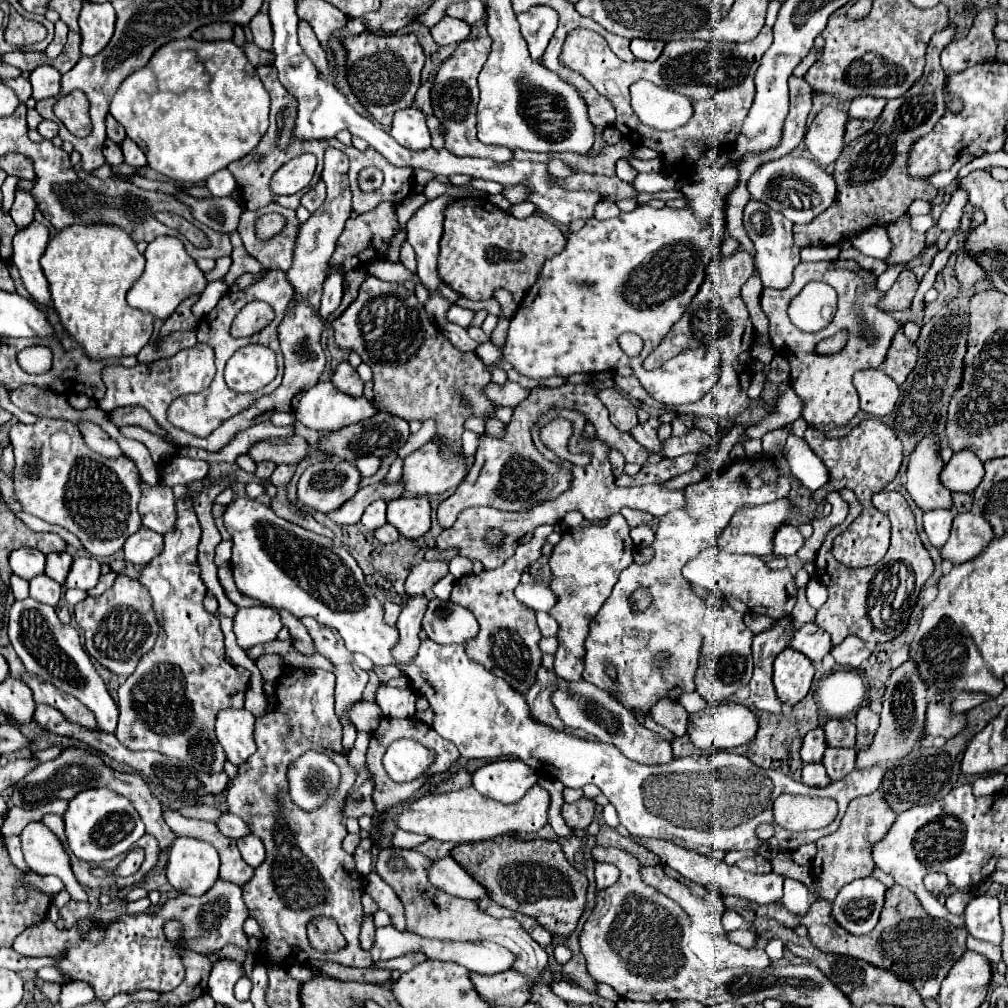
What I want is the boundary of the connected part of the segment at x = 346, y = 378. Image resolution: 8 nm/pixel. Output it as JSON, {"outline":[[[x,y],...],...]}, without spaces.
{"outline":[[[348,361],[338,363],[338,367],[332,371],[330,379],[332,379],[332,383],[340,391],[344,391],[344,393],[348,393],[352,397],[360,397],[360,393],[362,393],[362,379],[358,377],[356,369]]]}

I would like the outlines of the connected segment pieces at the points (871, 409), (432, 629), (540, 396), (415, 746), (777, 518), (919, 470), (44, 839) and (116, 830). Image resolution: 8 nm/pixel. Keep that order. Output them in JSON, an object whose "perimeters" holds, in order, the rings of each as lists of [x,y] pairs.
{"perimeters":[[[[866,369],[854,375],[854,387],[860,397],[860,409],[874,417],[892,413],[900,397],[898,385],[882,369]]],[[[432,599],[422,619],[422,629],[440,645],[464,645],[480,631],[474,613],[452,601]]],[[[566,383],[562,387],[554,388],[534,387],[530,389],[528,397],[514,407],[514,415],[512,415],[512,421],[506,425],[504,437],[492,437],[488,433],[480,435],[480,445],[478,445],[476,461],[472,469],[468,471],[466,479],[456,487],[454,495],[450,495],[438,507],[438,523],[444,529],[452,527],[458,515],[468,507],[488,505],[502,511],[528,511],[542,501],[556,499],[560,493],[564,493],[572,485],[572,473],[544,459],[544,455],[534,447],[530,437],[530,427],[536,423],[542,409],[548,409],[548,407],[574,409],[588,415],[600,439],[612,445],[614,449],[618,449],[627,463],[644,465],[648,461],[650,451],[635,441],[629,432],[622,432],[610,423],[608,409],[598,399],[598,389],[594,389],[590,383],[580,383],[580,385]]],[[[400,739],[392,743],[384,755],[384,767],[388,775],[398,783],[416,779],[430,767],[430,763],[432,763],[432,751],[424,749],[420,743],[410,739]]],[[[778,499],[772,503],[764,505],[754,505],[754,507],[740,507],[724,533],[718,539],[718,547],[728,551],[728,553],[746,553],[746,555],[756,555],[756,557],[770,557],[774,553],[772,549],[772,535],[780,525],[786,525],[794,515],[798,513],[798,507],[788,499]]],[[[928,433],[928,437],[924,437],[924,441],[920,441],[920,445],[910,453],[906,469],[906,489],[924,511],[952,507],[952,493],[940,483],[942,467],[940,437]]],[[[36,821],[24,827],[24,831],[20,833],[20,841],[22,841],[24,861],[30,865],[32,871],[36,871],[38,875],[60,877],[66,889],[70,891],[72,899],[88,901],[88,893],[76,881],[70,869],[70,859],[62,849],[60,839],[44,823]]],[[[104,787],[80,791],[70,801],[64,813],[64,823],[66,823],[66,839],[70,843],[72,853],[78,859],[96,865],[130,851],[130,847],[144,835],[144,825],[134,805],[126,797]]]]}

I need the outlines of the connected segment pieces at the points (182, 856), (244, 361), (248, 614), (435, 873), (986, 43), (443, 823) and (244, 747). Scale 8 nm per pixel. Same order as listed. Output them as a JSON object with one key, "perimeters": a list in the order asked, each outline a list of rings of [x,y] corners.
{"perimeters":[[[[178,837],[166,865],[168,883],[186,895],[204,895],[218,877],[218,851],[200,839]]],[[[260,343],[240,347],[226,363],[228,387],[240,393],[254,393],[276,377],[276,353]]],[[[244,607],[234,615],[234,635],[242,649],[250,649],[252,645],[274,641],[278,631],[282,629],[282,621],[276,609],[272,607]]],[[[452,857],[434,859],[428,867],[428,881],[436,885],[436,889],[444,889],[446,893],[462,899],[482,899],[488,897],[486,889],[478,885]]],[[[982,7],[976,13],[970,33],[944,47],[942,69],[946,73],[960,73],[980,61],[994,61],[998,47],[998,41],[994,39],[996,23],[996,11],[992,7]]],[[[534,785],[532,789],[528,789],[528,793],[518,803],[510,803],[510,805],[490,801],[488,797],[482,797],[473,786],[469,786],[460,791],[444,793],[444,795],[424,795],[412,801],[396,817],[396,827],[410,833],[426,835],[432,839],[452,841],[452,843],[486,841],[504,833],[524,835],[524,833],[540,831],[548,821],[548,807],[550,807],[550,797],[540,785]]],[[[224,709],[216,717],[216,737],[224,747],[226,757],[240,765],[254,751],[254,715],[248,709]]]]}

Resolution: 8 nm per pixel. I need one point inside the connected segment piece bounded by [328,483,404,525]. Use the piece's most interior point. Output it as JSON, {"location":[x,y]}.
{"location":[350,513]}

